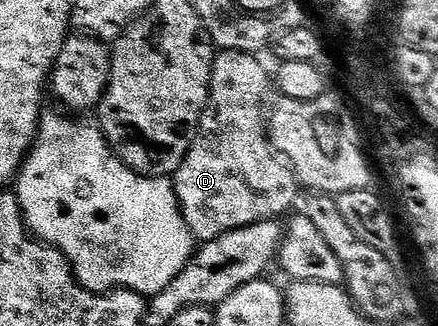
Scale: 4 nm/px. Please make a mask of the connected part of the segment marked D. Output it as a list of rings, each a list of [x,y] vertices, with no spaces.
[[[218,51],[216,53],[213,62],[213,77],[209,83],[209,101],[205,107],[205,113],[201,115],[201,126],[197,130],[197,137],[193,139],[193,145],[188,148],[188,154],[185,155],[184,162],[177,167],[177,171],[174,172],[173,175],[177,203],[181,209],[181,214],[187,222],[190,232],[201,242],[214,240],[236,228],[249,228],[255,222],[275,220],[284,217],[284,212],[297,200],[297,180],[292,176],[294,173],[291,171],[290,165],[286,163],[284,159],[279,158],[274,145],[271,143],[270,137],[267,135],[267,128],[265,132],[267,112],[265,116],[265,112],[261,107],[265,104],[265,91],[268,90],[269,84],[271,88],[271,76],[270,73],[269,76],[265,73],[265,68],[259,61],[261,60],[258,59],[256,55],[249,55],[247,53],[226,51]]]

